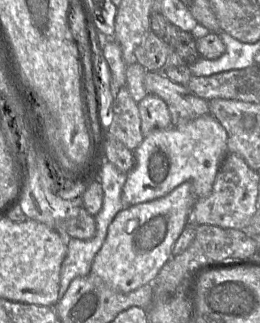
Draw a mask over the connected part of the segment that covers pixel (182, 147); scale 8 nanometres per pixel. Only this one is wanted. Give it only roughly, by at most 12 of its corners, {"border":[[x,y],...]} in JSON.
{"border":[[211,114],[154,130],[133,151],[125,206],[191,182],[211,193],[228,153]]}

